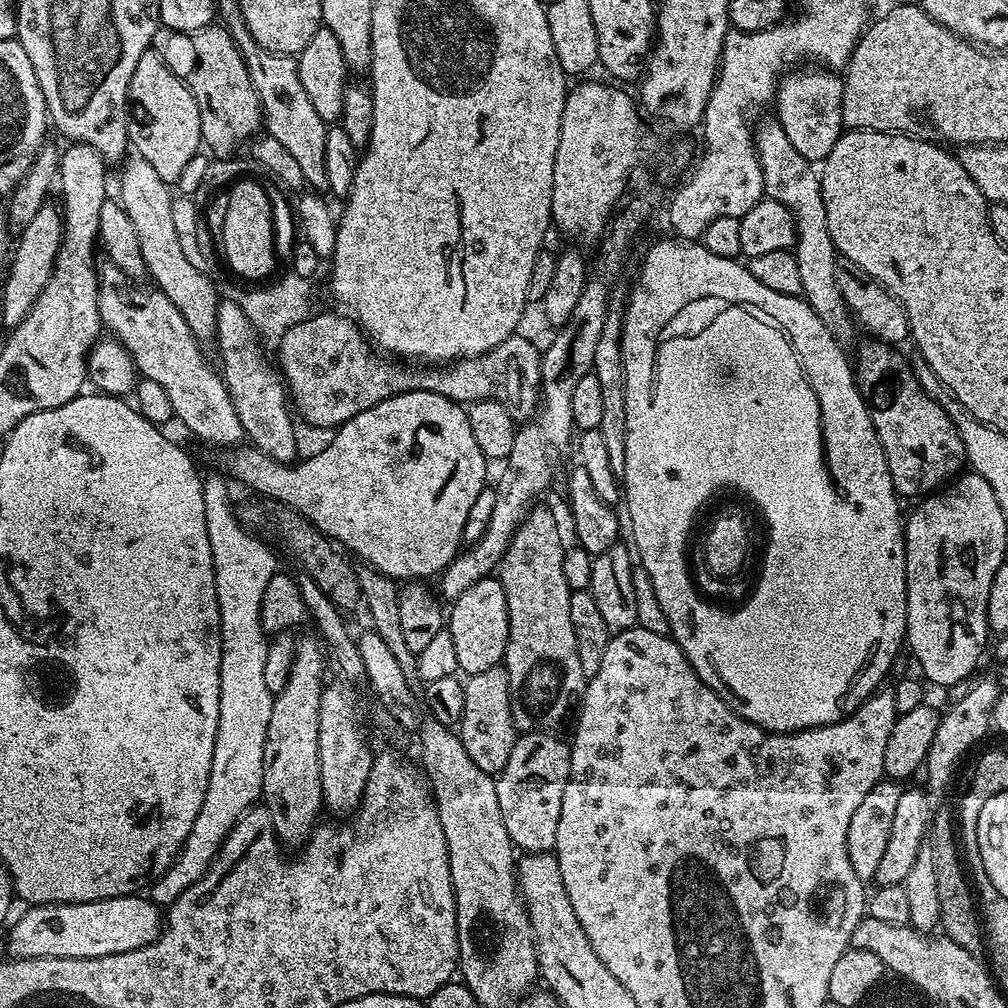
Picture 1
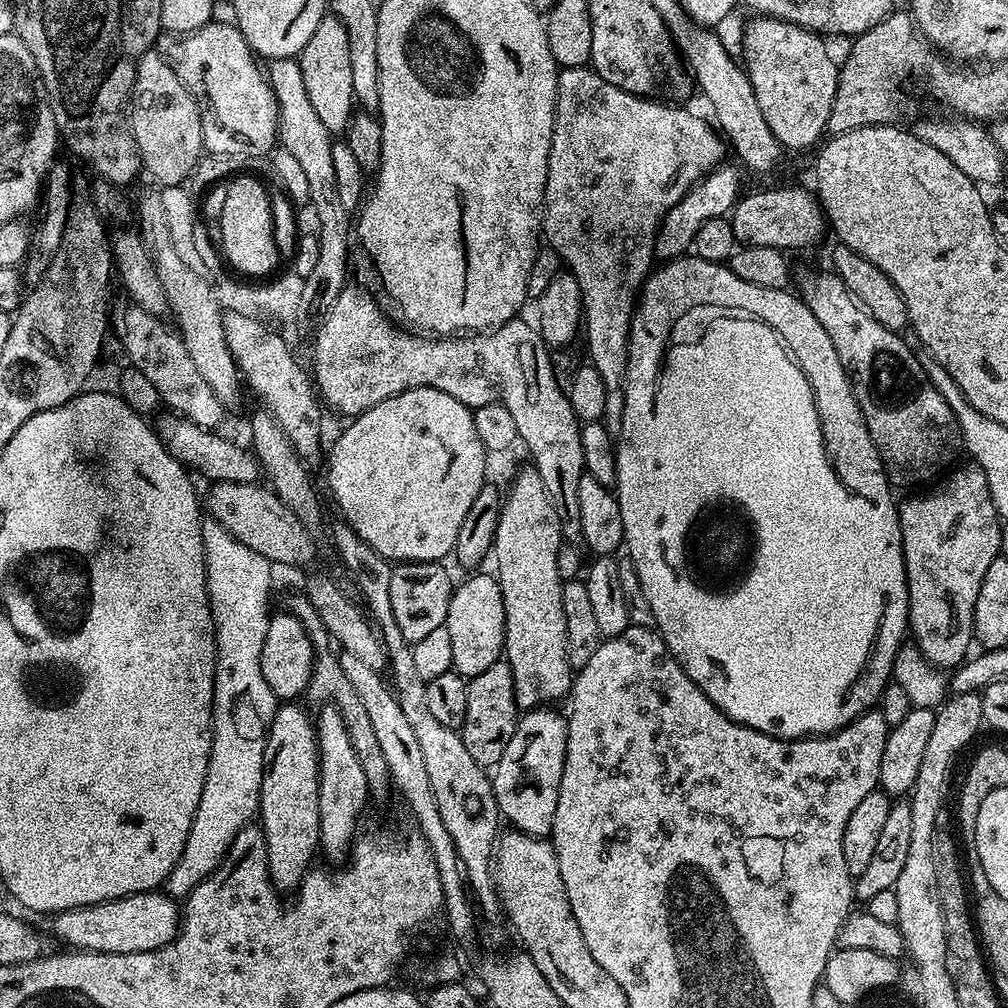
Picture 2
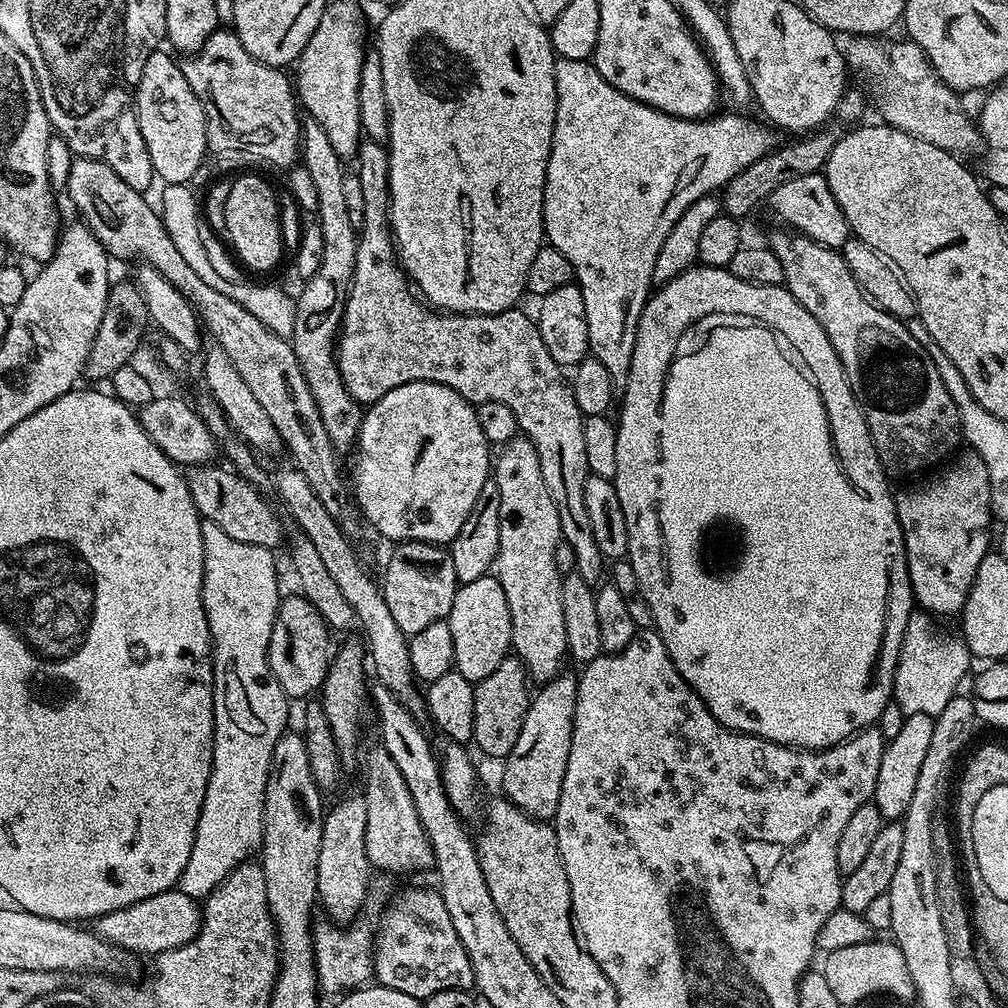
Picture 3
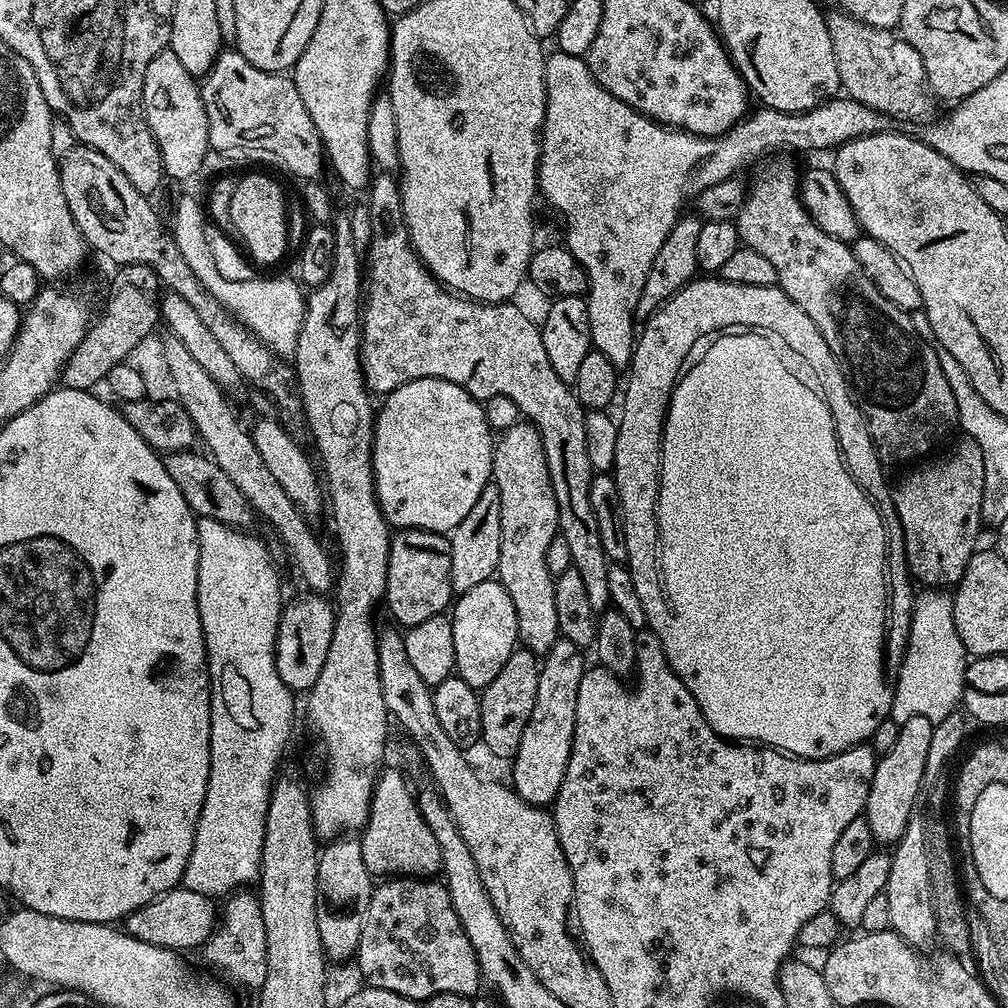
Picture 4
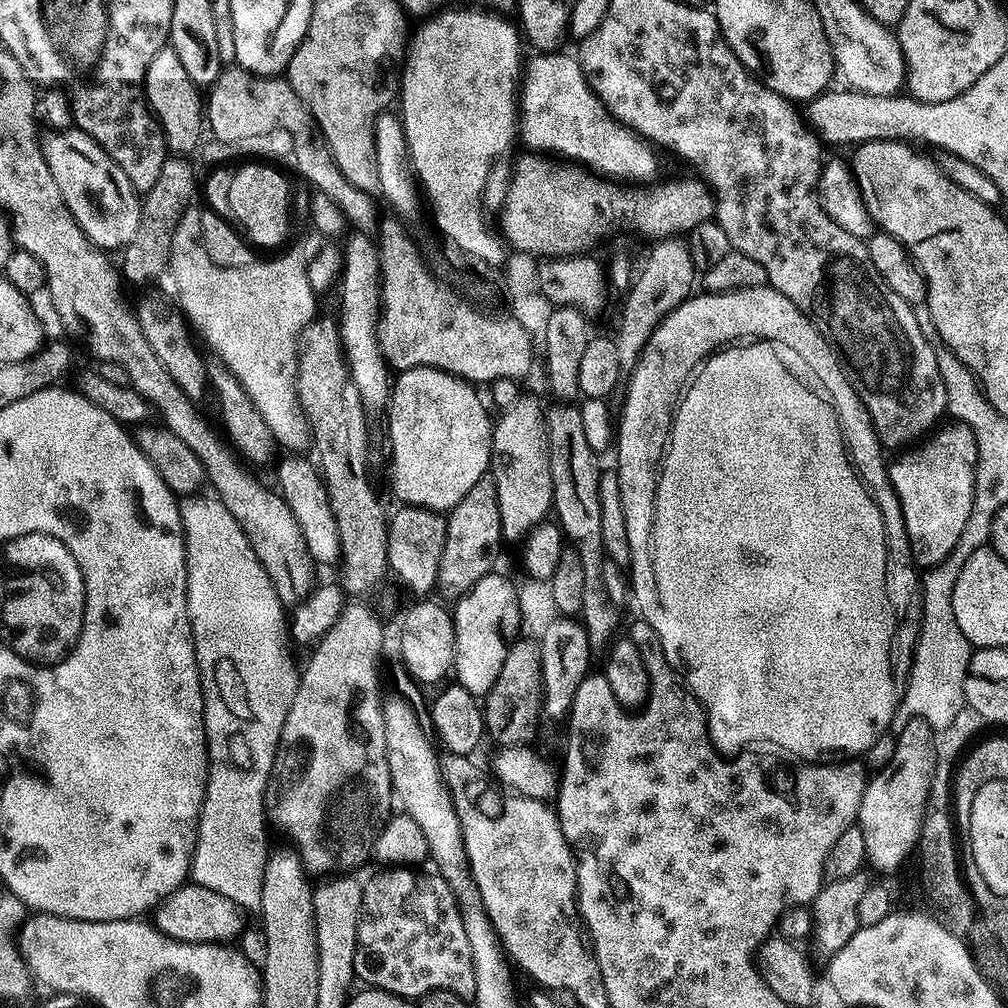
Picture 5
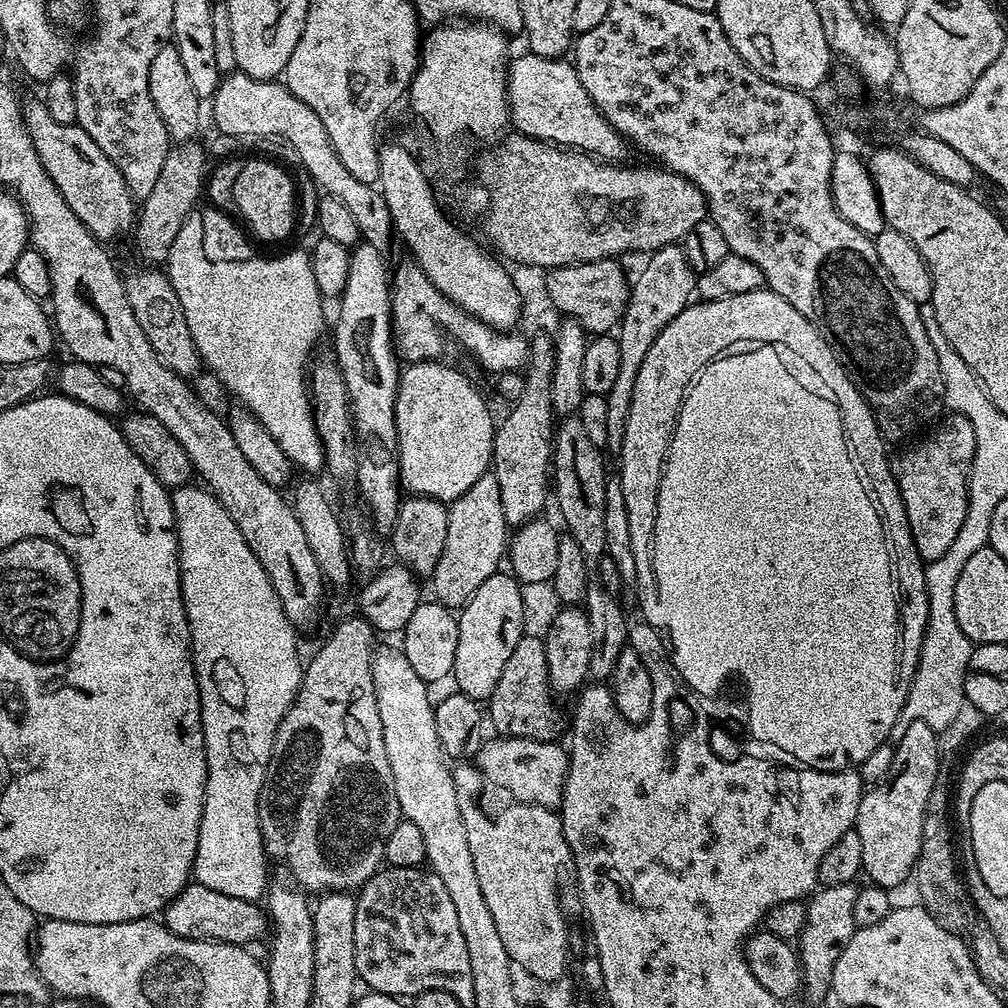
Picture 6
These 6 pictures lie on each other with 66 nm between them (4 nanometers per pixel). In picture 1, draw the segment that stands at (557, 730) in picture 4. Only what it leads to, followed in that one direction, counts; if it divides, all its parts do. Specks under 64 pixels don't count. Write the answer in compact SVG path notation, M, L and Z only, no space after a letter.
M542 730L519 735L506 766L495 779L507 833L513 845L526 854L549 852L556 847L558 817L569 778L571 747L567 741L562 742L554 736Z

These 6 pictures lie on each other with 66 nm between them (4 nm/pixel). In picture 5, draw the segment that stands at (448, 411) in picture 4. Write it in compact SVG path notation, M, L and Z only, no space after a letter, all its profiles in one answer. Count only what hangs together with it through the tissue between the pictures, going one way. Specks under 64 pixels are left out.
M411 368L399 373L390 388L386 417L392 443L392 492L404 506L415 506L433 514L447 513L489 471L492 463L493 417L488 417L480 396L469 381L451 376L440 368Z

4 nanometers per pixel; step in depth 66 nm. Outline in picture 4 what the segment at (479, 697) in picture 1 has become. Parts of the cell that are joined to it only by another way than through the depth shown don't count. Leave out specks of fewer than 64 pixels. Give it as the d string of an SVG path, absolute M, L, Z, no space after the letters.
M523 646L517 647L516 651L510 654L510 658L506 658L506 666L502 666L498 678L494 678L494 682L487 684L479 693L482 714L480 740L494 755L507 758L515 756L524 727L534 710L540 669L537 653Z

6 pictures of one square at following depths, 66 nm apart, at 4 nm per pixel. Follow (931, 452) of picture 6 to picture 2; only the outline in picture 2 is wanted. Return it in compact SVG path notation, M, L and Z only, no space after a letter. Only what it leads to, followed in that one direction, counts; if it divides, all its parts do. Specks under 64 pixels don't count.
M975 466L960 467L953 467L943 479L924 490L929 492L910 497L898 508L908 583L910 632L911 635L916 635L914 643L920 653L941 670L952 670L965 663L969 655L968 647L973 647L974 644L974 606L978 602L978 592L982 590L986 570L990 570L996 557L1001 555L1002 518L996 512L986 474Z

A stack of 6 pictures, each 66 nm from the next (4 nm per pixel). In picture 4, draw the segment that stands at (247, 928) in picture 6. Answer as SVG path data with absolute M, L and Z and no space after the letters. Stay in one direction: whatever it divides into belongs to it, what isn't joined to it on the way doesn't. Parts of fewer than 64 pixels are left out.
M183 886L163 892L156 900L134 910L126 917L126 930L142 942L173 950L199 949L213 934L218 923L218 904L206 894L198 894Z

